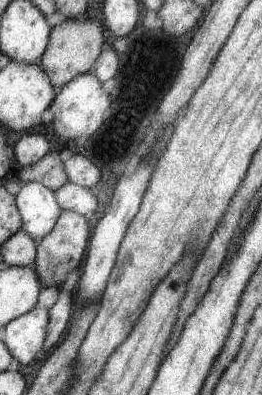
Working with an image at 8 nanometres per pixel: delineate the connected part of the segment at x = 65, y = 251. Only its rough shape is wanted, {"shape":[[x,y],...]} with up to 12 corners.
{"shape":[[63,210],[38,240],[33,266],[43,288],[61,286],[82,262],[90,226]]}

